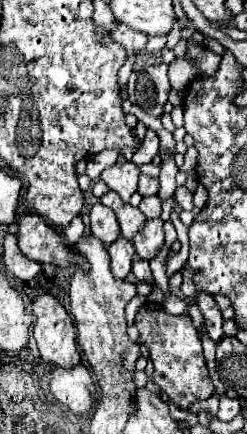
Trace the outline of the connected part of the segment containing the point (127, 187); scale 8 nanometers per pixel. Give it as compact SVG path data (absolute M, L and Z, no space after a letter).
M127 161L123 165L113 165L111 169L105 169L101 173L101 179L113 189L125 203L131 199L131 195L137 191L137 177L139 169L135 163Z

